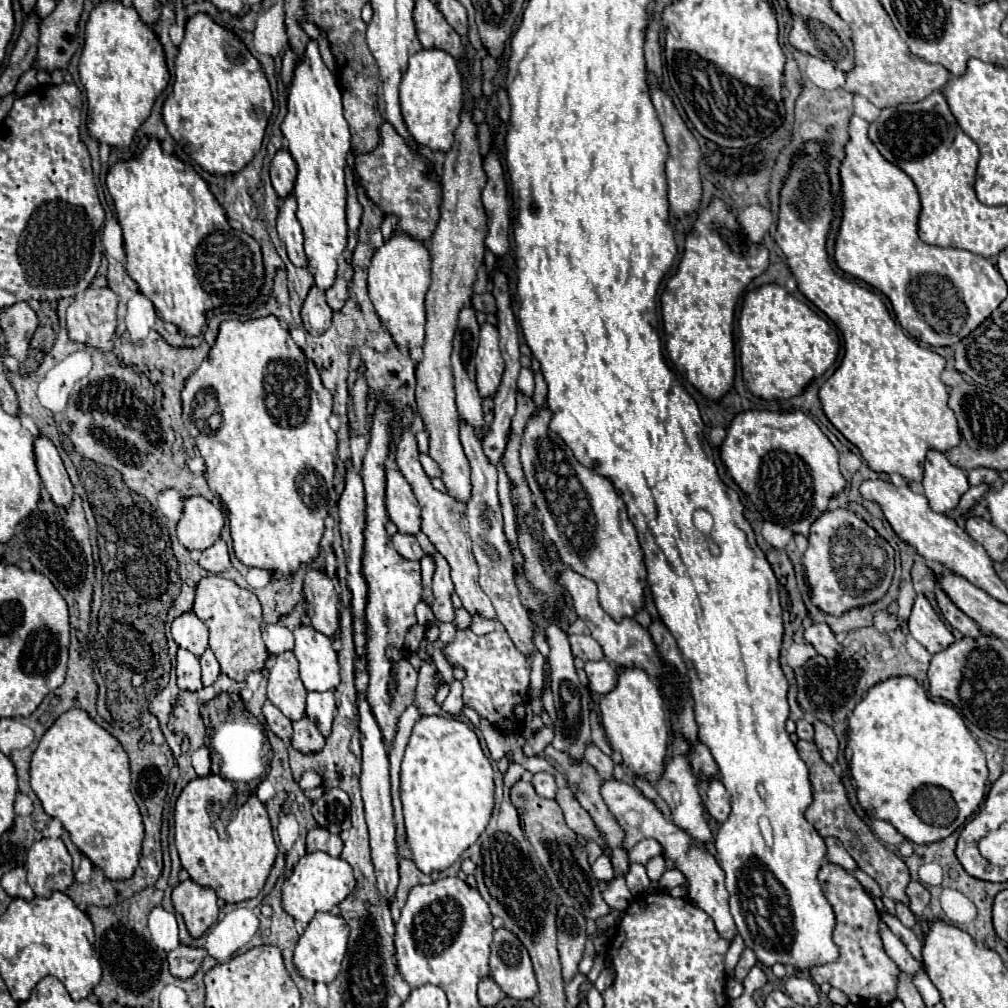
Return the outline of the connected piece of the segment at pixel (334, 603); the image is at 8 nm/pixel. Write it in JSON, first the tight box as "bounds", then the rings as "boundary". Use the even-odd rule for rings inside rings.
{"bounds":[304,572,338,638],"boundary":[[[308,572],[304,578],[304,598],[312,628],[334,638],[338,632],[338,592],[334,580],[326,572]]]}

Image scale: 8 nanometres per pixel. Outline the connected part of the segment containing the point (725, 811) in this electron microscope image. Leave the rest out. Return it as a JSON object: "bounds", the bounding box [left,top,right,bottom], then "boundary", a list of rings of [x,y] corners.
{"bounds":[706,778,730,822],"boundary":[[[714,778],[710,782],[710,788],[708,788],[708,800],[706,800],[706,810],[718,820],[718,822],[724,822],[724,818],[728,818],[730,814],[730,796],[724,788],[724,784]]]}

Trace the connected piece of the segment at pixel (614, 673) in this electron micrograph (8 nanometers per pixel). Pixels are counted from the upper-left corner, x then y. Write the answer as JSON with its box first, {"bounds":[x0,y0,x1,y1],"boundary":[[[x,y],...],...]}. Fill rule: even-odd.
{"bounds":[584,658,618,694],"boundary":[[[606,658],[596,660],[596,662],[586,662],[584,670],[588,674],[590,690],[594,694],[608,694],[618,684],[618,670]]]}

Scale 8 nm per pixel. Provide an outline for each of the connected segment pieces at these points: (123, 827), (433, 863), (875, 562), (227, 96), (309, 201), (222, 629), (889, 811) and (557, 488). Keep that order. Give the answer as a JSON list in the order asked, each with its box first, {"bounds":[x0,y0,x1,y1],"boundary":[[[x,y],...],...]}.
[{"bounds":[30,710,144,880],"boundary":[[[68,710],[64,712],[42,736],[38,748],[32,754],[30,762],[30,784],[42,808],[48,816],[58,818],[64,830],[70,834],[74,846],[90,858],[90,862],[104,872],[108,880],[128,880],[134,876],[138,868],[142,840],[144,840],[144,824],[138,804],[130,792],[130,764],[120,742],[100,728],[84,710]]]},{"bounds":[400,716,494,874],"boundary":[[[422,716],[414,730],[412,730],[412,736],[410,736],[410,742],[406,746],[406,752],[404,752],[404,760],[402,760],[402,772],[400,772],[400,796],[402,796],[402,806],[404,806],[404,820],[406,820],[406,832],[408,832],[408,846],[412,850],[412,860],[414,864],[424,872],[424,874],[432,874],[432,872],[442,872],[446,868],[450,868],[456,860],[460,860],[462,852],[468,850],[478,838],[480,834],[486,830],[488,826],[488,820],[490,820],[490,814],[494,810],[494,780],[492,780],[492,766],[488,762],[488,758],[484,756],[482,748],[480,748],[480,742],[474,734],[474,730],[466,724],[466,722],[460,722],[460,720],[454,720],[454,718],[444,718],[444,716]]]},{"bounds":[802,510,894,616],"boundary":[[[828,510],[810,528],[808,550],[802,556],[802,568],[810,584],[812,604],[830,616],[842,616],[848,610],[870,606],[884,598],[894,576],[894,550],[880,540],[872,526],[850,510]]]},{"bounds":[164,14,274,176],"boundary":[[[196,14],[186,22],[186,36],[174,62],[174,88],[164,102],[164,124],[184,152],[208,174],[228,176],[244,170],[262,146],[274,100],[260,62],[248,52],[238,36],[218,26],[208,14]]]},{"bounds":[282,40,350,290],"boundary":[[[310,40],[304,62],[294,68],[294,80],[288,92],[288,114],[282,122],[282,134],[288,140],[288,150],[298,164],[298,178],[294,194],[298,200],[296,218],[304,230],[304,248],[308,266],[314,270],[314,280],[322,290],[328,290],[338,274],[338,260],[348,246],[348,224],[346,224],[346,156],[350,152],[350,130],[342,116],[342,96],[336,86],[336,76],[324,66],[316,40]]]},{"bounds":[192,574,272,682],"boundary":[[[210,574],[198,582],[196,600],[192,612],[208,626],[210,630],[210,650],[220,662],[220,670],[236,682],[246,680],[250,672],[264,670],[270,666],[272,654],[266,650],[262,640],[262,608],[254,592],[240,588],[236,582],[222,576]]]},{"bounds":[844,676,986,844],"boundary":[[[910,676],[872,686],[850,718],[844,758],[858,804],[870,818],[890,822],[906,840],[932,844],[948,838],[986,796],[986,758],[960,714],[926,696]]]},{"bounds":[520,406,646,620],"boundary":[[[540,406],[534,410],[532,418],[526,422],[526,428],[522,432],[522,446],[520,446],[520,460],[524,468],[524,478],[528,482],[528,488],[532,490],[532,500],[536,506],[536,516],[546,532],[546,538],[556,546],[560,558],[572,566],[578,574],[592,578],[598,586],[598,598],[600,606],[616,620],[624,616],[634,616],[644,606],[644,586],[646,586],[646,566],[644,556],[638,544],[636,528],[632,526],[624,500],[616,494],[612,482],[590,468],[582,466],[572,450],[566,446],[566,442],[548,428],[548,422],[552,418],[552,410],[546,406]]]}]

